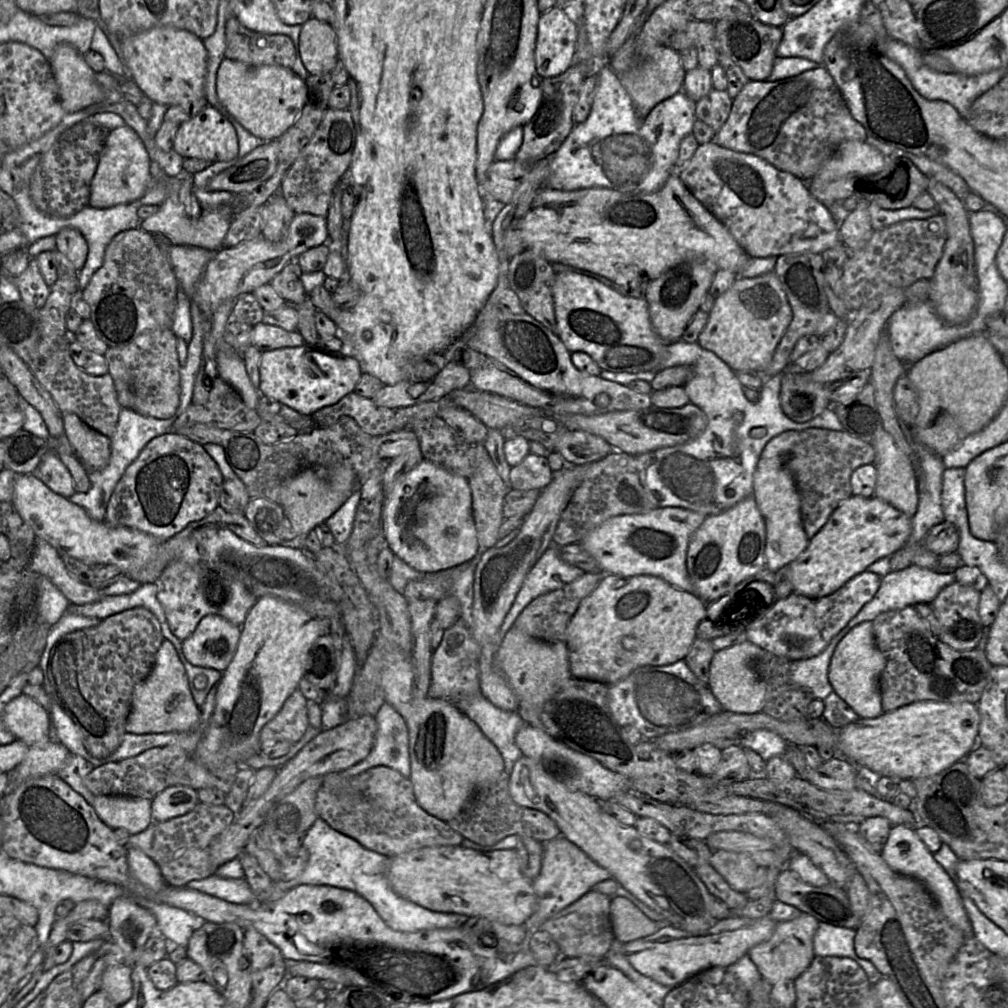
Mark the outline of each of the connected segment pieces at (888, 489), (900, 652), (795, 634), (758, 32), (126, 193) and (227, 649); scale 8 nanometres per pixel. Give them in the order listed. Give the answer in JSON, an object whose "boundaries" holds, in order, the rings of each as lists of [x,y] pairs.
{"boundaries":[[[[885,430],[878,431],[873,444],[875,459],[873,464],[877,469],[875,496],[891,504],[898,510],[912,517],[918,505],[918,480],[910,458],[896,445],[893,437]]],[[[915,607],[880,613],[873,620],[874,641],[886,659],[879,679],[883,712],[917,701],[977,704],[992,664],[985,650],[956,650],[936,637]]],[[[865,570],[847,581],[835,592],[822,597],[808,597],[795,592],[783,599],[778,599],[771,606],[765,608],[761,614],[755,612],[753,621],[744,626],[747,641],[767,650],[776,656],[787,658],[790,661],[807,659],[820,654],[849,622],[857,615],[861,608],[877,593],[882,577],[874,572]]],[[[736,16],[716,21],[715,28],[718,51],[728,55],[750,81],[764,81],[769,77],[783,36],[782,27],[765,24],[751,16]]],[[[124,125],[110,131],[91,183],[89,205],[103,209],[142,198],[153,183],[150,166],[144,142],[133,128]]],[[[207,615],[195,631],[181,641],[183,653],[194,666],[224,672],[235,656],[241,630],[222,616]]]]}

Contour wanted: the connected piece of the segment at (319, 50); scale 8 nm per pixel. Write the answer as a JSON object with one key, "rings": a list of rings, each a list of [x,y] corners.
{"rings":[[[311,17],[302,25],[300,51],[310,74],[331,73],[340,61],[337,34],[333,26]]]}

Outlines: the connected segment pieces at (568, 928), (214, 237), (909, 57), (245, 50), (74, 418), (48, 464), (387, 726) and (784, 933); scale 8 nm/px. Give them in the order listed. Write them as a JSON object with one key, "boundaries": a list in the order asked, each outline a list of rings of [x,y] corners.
{"boundaries":[[[[619,884],[615,894],[612,896],[608,896],[591,889],[582,898],[547,919],[537,931],[547,931],[559,945],[560,952],[566,958],[604,958],[608,953],[611,943],[615,939],[611,922],[610,905],[611,899],[616,896],[631,899],[645,915],[652,919],[665,919],[662,915],[646,906],[632,893]]],[[[181,173],[179,176],[168,179],[166,199],[155,214],[141,222],[141,229],[153,235],[162,236],[171,245],[187,245],[208,250],[219,250],[233,219],[228,205],[221,205],[214,209],[202,209],[199,218],[189,218],[185,215],[179,199],[181,176],[185,176],[185,174]]],[[[870,2],[864,4],[860,14],[861,19],[869,23],[878,36],[884,38],[885,52],[887,56],[903,68],[915,90],[928,100],[942,100],[950,103],[964,119],[967,118],[974,101],[998,84],[1007,74],[1007,67],[1001,67],[975,75],[966,75],[957,72],[946,74],[934,71],[923,63],[923,53],[903,42],[889,37],[883,25],[879,10]]],[[[231,17],[226,22],[225,58],[252,67],[278,65],[292,69],[296,53],[290,37],[250,30]]],[[[63,413],[63,419],[65,435],[86,470],[105,468],[111,455],[110,438],[89,427],[76,414]]],[[[52,447],[42,457],[37,470],[37,476],[53,492],[65,498],[76,492],[72,475]]],[[[387,701],[375,715],[377,733],[374,746],[367,758],[341,771],[356,776],[377,766],[389,767],[405,777],[411,775],[409,729],[403,716]]],[[[802,912],[796,918],[777,922],[772,936],[748,951],[762,978],[770,986],[783,979],[795,980],[809,967],[815,957],[813,938],[819,923],[812,915]]]]}

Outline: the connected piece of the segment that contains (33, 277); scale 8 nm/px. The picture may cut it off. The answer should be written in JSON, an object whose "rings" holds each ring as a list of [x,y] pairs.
{"rings":[[[30,257],[29,264],[21,275],[9,279],[18,288],[21,301],[35,308],[44,306],[50,294],[50,286],[46,284],[35,257]]]}

